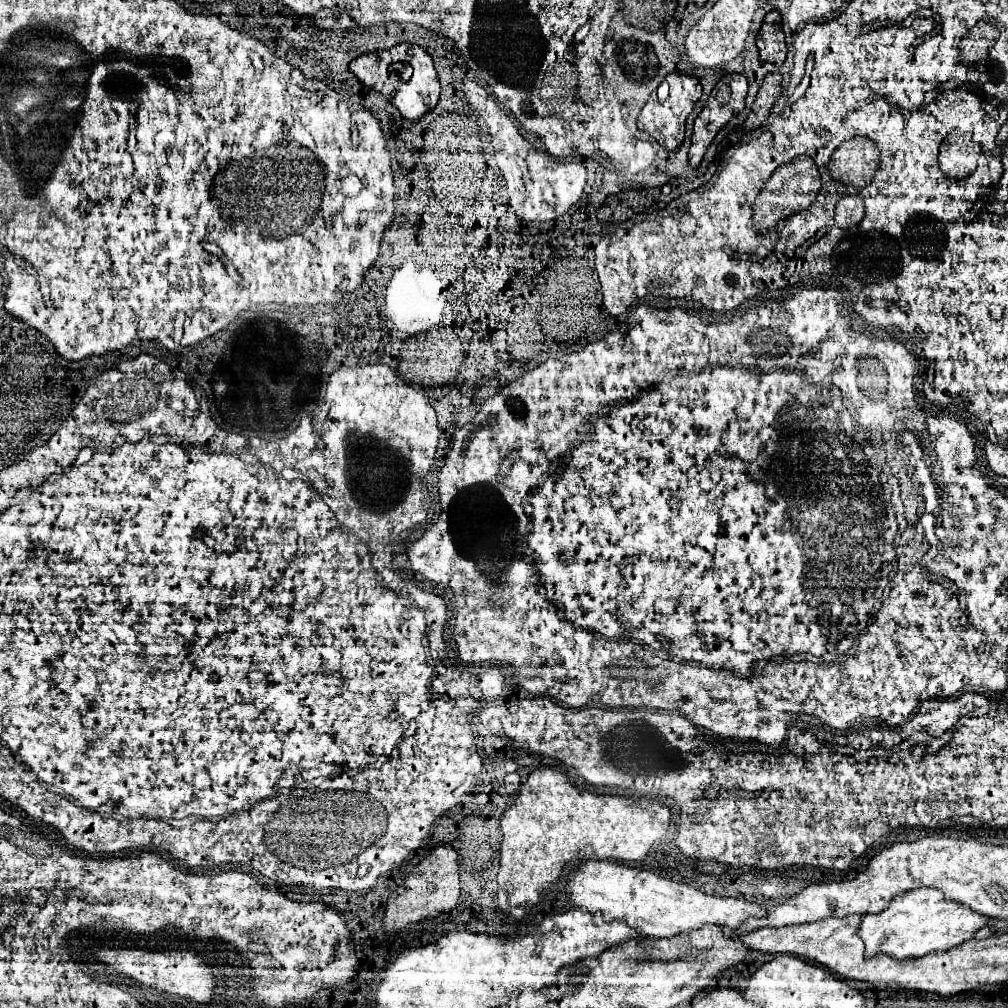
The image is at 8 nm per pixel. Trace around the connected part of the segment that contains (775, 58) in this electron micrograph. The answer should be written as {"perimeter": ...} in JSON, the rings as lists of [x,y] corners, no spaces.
{"perimeter":[[[770,12],[766,14],[762,28],[758,30],[758,38],[756,38],[756,46],[760,52],[760,58],[764,62],[784,62],[786,58],[786,40],[784,40],[784,32],[780,26],[780,14],[778,12]]]}

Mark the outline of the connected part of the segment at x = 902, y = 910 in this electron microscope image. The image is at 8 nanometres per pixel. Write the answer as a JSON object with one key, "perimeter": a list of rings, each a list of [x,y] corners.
{"perimeter":[[[918,888],[896,896],[880,914],[862,916],[858,936],[864,940],[866,958],[888,954],[896,960],[908,960],[922,958],[932,952],[950,950],[952,946],[960,946],[984,926],[986,918],[982,914],[972,912],[966,906],[958,906],[956,902],[944,900],[938,890]]]}

